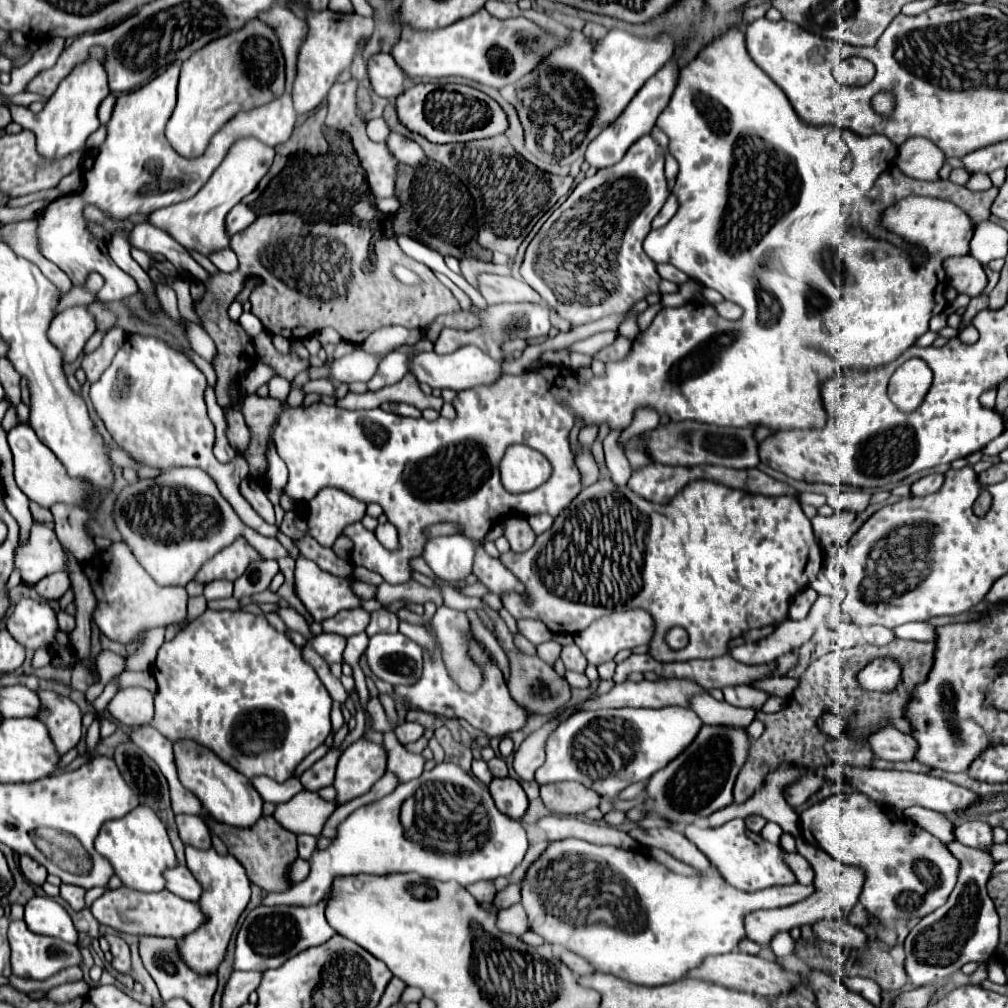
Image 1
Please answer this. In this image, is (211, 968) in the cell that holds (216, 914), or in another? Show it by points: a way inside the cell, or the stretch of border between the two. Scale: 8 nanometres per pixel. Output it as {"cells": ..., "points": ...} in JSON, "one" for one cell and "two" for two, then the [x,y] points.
{"cells":"one","points":[[222,944]]}

